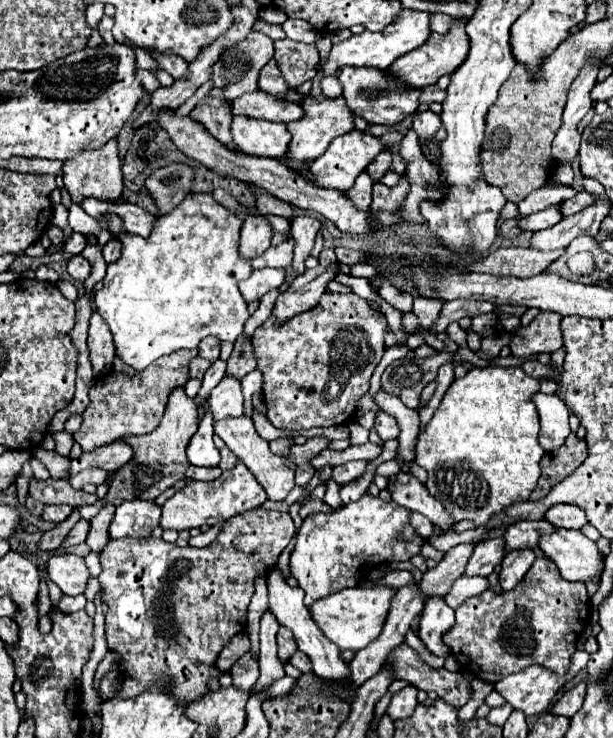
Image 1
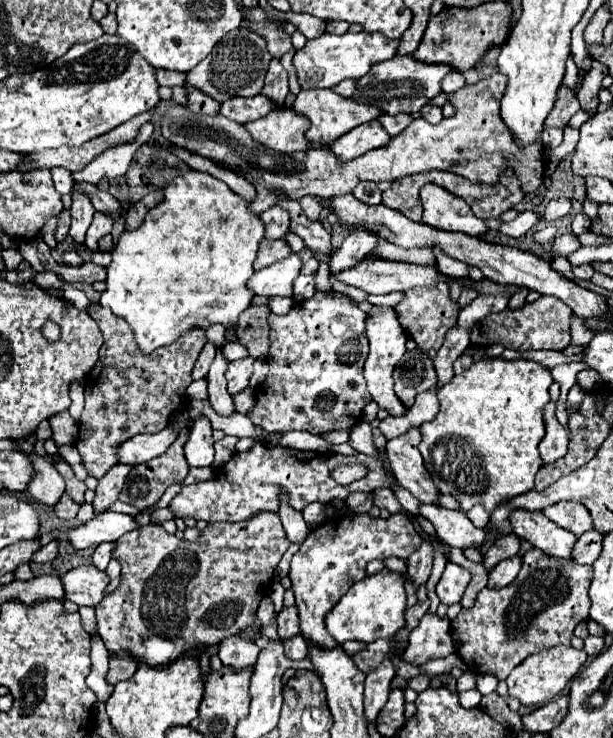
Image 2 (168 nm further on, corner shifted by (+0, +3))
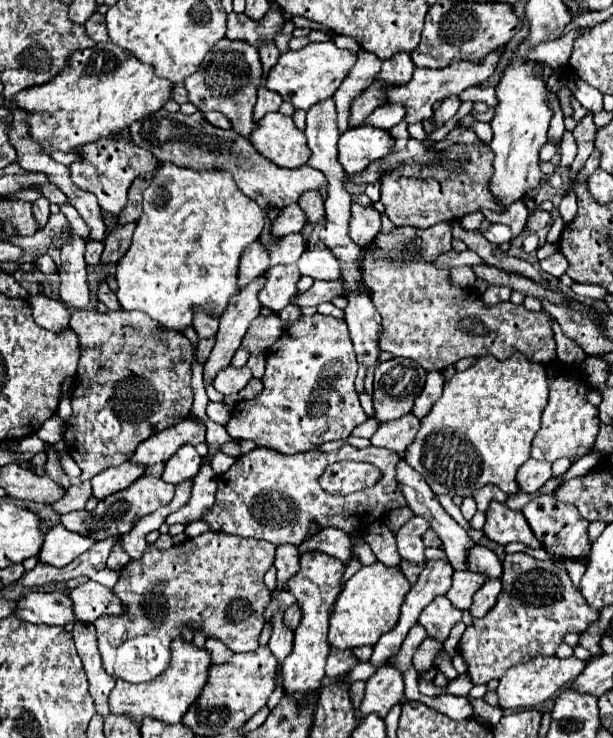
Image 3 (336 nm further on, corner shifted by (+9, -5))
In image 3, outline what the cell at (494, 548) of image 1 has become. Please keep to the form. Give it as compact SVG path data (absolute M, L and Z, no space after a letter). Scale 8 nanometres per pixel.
M437 596L419 616L419 622L425 626L427 634L445 642L453 624L461 620L461 610L453 606L447 596Z

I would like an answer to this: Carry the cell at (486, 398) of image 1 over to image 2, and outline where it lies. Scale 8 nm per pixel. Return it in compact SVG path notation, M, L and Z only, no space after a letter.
M490 358L474 362L468 370L456 374L446 386L442 386L438 390L440 412L432 422L426 422L420 428L422 442L418 444L418 450L424 456L424 466L430 470L440 492L458 498L464 512L474 504L484 504L484 508L492 512L506 498L530 492L534 488L534 474L542 466L538 452L540 438L546 434L542 410L546 402L550 402L548 388L552 382L550 370L538 362L524 358Z

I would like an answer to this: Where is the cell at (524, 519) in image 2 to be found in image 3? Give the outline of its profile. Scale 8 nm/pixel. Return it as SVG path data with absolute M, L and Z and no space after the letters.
M491 502L487 508L487 522L483 526L487 538L507 546L511 542L523 542L529 548L541 548L541 540L533 534L521 512L509 510L505 504Z

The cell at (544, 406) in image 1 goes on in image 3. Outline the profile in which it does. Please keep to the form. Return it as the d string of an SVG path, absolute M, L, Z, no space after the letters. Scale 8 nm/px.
M529 458L517 474L517 484L523 492L535 492L551 478L551 474L551 462Z

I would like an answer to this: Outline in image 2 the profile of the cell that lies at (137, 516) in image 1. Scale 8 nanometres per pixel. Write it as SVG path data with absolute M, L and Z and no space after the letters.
M102 512L88 520L86 524L78 524L68 532L68 542L76 552L82 552L90 546L98 546L102 542L118 540L122 534L136 530L138 524L128 514Z

